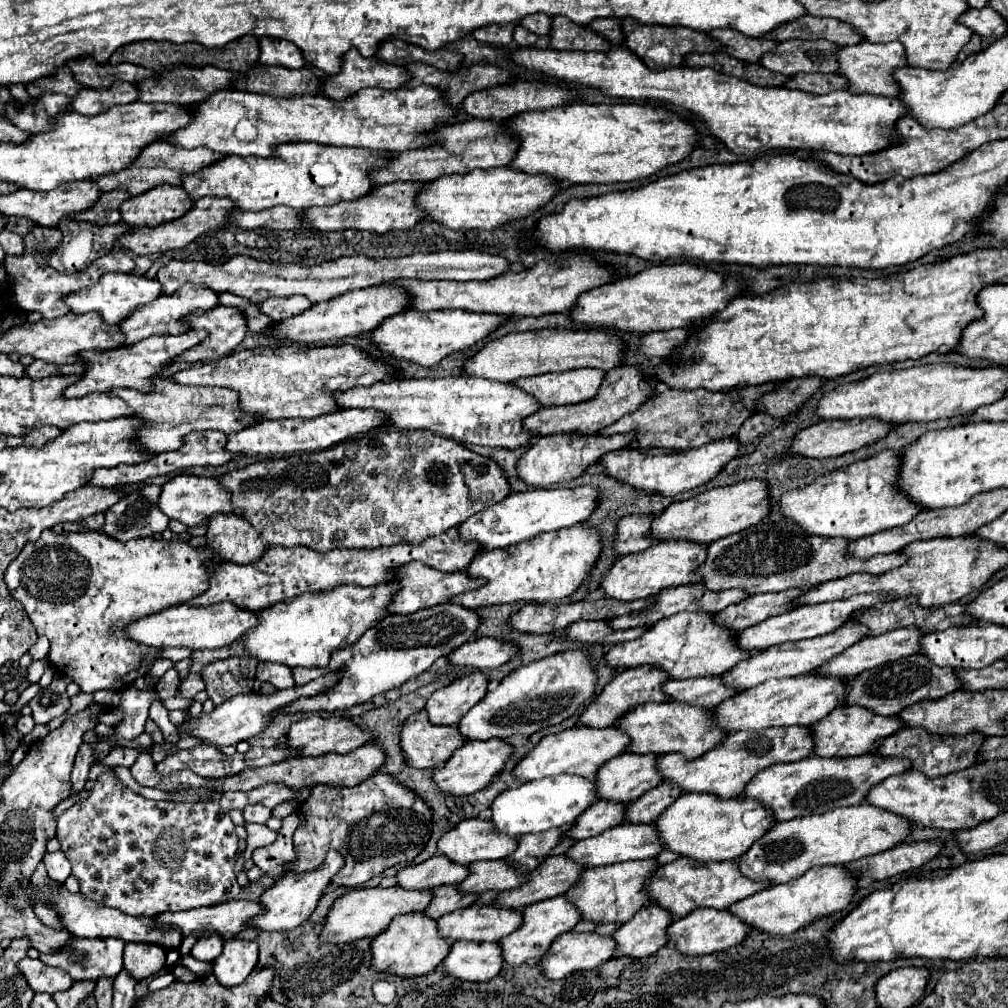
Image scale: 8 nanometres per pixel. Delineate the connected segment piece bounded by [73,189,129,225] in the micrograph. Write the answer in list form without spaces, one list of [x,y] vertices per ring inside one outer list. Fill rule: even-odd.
[[[115,189],[101,195],[101,199],[93,205],[93,209],[75,213],[73,217],[77,221],[89,221],[95,225],[113,225],[113,223],[119,223],[119,205],[127,199],[129,199],[129,193],[125,193],[125,189]]]

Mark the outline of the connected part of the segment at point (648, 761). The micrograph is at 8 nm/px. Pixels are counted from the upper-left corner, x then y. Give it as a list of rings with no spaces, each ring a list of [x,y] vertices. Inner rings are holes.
[[[623,753],[613,757],[597,771],[599,799],[629,803],[641,793],[661,785],[657,777],[657,757],[641,757],[639,753]]]

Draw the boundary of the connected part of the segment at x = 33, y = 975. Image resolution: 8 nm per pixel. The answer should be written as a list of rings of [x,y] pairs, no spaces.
[[[25,957],[19,961],[19,969],[23,971],[29,987],[35,993],[57,993],[57,991],[67,991],[73,985],[73,979],[69,973],[57,967],[47,967],[39,959],[29,959]]]

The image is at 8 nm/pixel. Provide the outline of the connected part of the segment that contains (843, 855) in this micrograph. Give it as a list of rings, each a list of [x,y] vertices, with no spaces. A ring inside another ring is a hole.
[[[861,803],[855,807],[833,809],[821,815],[775,823],[739,859],[739,867],[743,875],[753,881],[767,879],[771,883],[787,883],[801,877],[815,865],[847,865],[861,857],[877,855],[899,845],[909,835],[909,831],[911,823],[905,817],[869,803]]]

